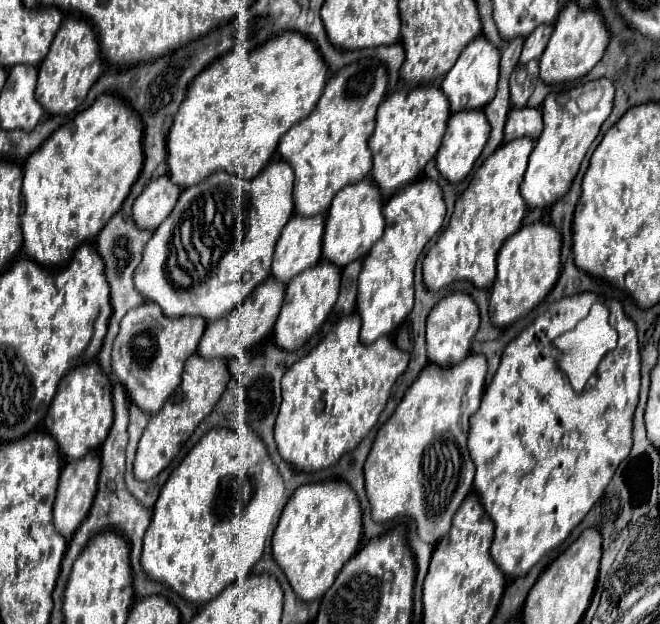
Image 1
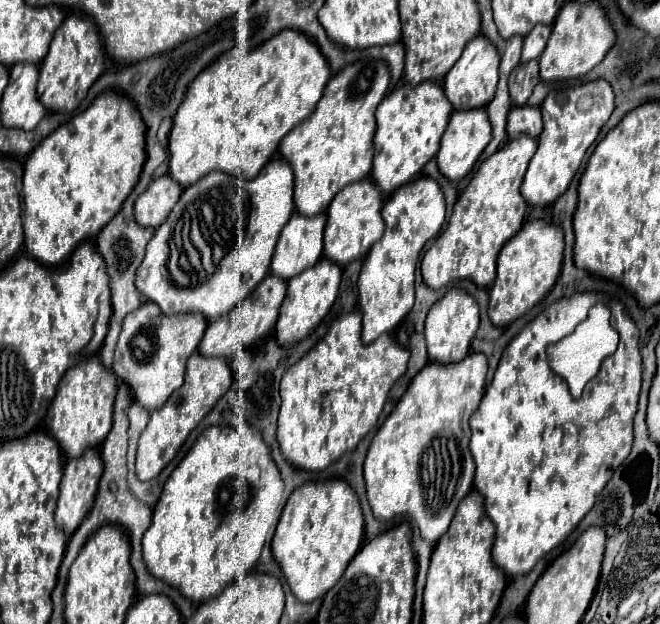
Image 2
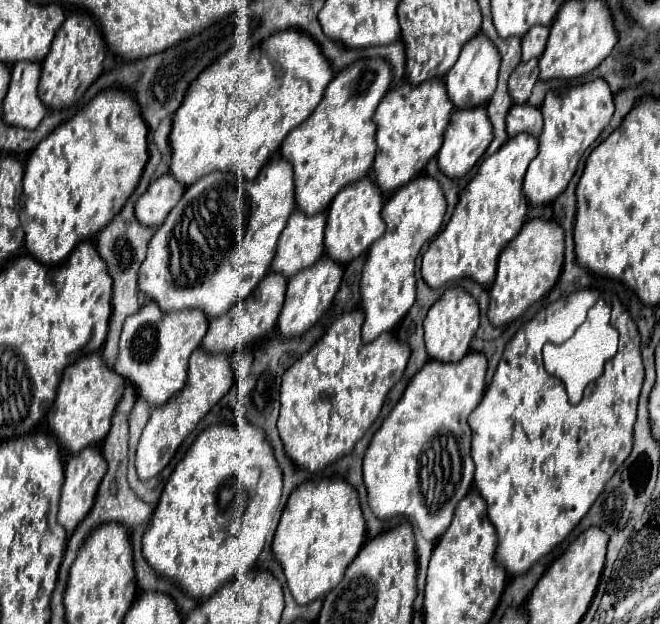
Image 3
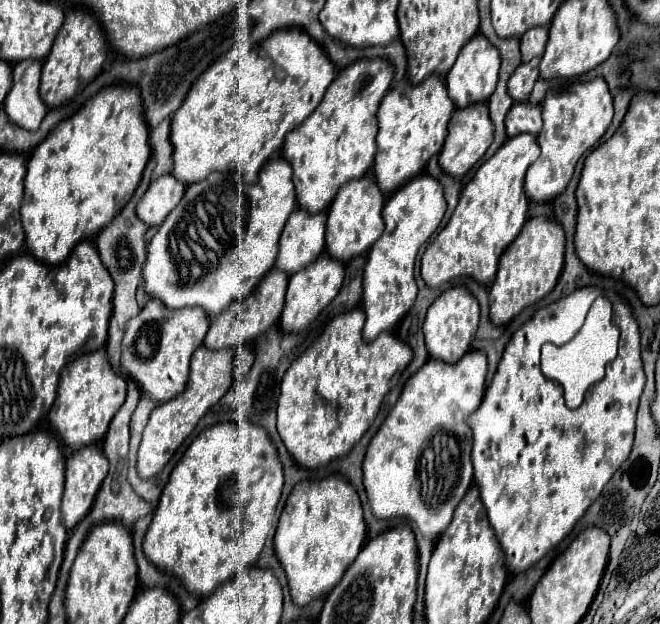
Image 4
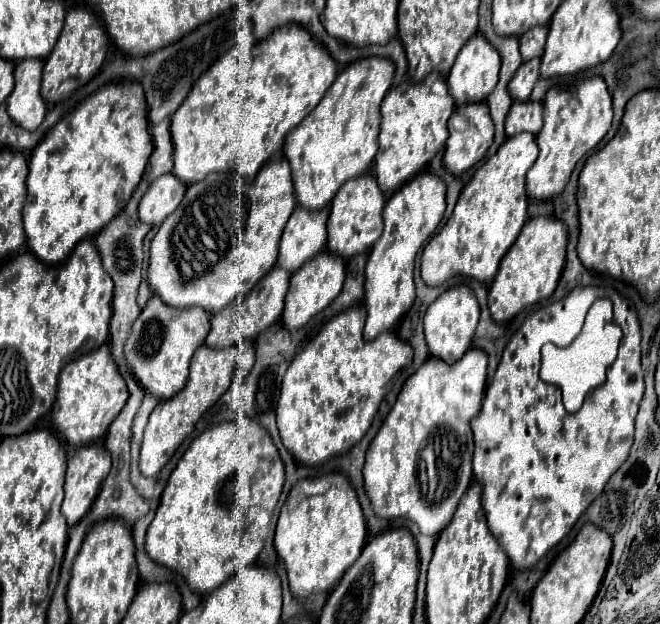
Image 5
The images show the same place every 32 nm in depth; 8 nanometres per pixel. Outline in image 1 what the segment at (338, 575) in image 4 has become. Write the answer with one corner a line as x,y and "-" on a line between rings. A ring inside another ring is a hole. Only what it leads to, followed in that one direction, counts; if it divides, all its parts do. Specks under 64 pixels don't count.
344,480
304,484
294,490
272,536
272,556
302,602
322,598
344,564
358,552
362,510
356,492

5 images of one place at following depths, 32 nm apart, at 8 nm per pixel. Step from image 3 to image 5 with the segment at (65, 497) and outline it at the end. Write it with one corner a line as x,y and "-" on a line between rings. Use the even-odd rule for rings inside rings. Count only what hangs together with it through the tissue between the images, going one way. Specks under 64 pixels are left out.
86,444
68,460
62,502
62,516
68,526
76,524
88,512
110,468
112,458
102,444

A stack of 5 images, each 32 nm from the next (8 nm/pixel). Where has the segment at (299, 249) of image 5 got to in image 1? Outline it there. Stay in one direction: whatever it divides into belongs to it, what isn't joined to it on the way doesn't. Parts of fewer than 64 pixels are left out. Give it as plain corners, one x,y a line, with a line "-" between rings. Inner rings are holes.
294,214
278,238
272,260
272,276
288,284
288,280
304,268
318,264
322,258
322,234
324,216
304,218

